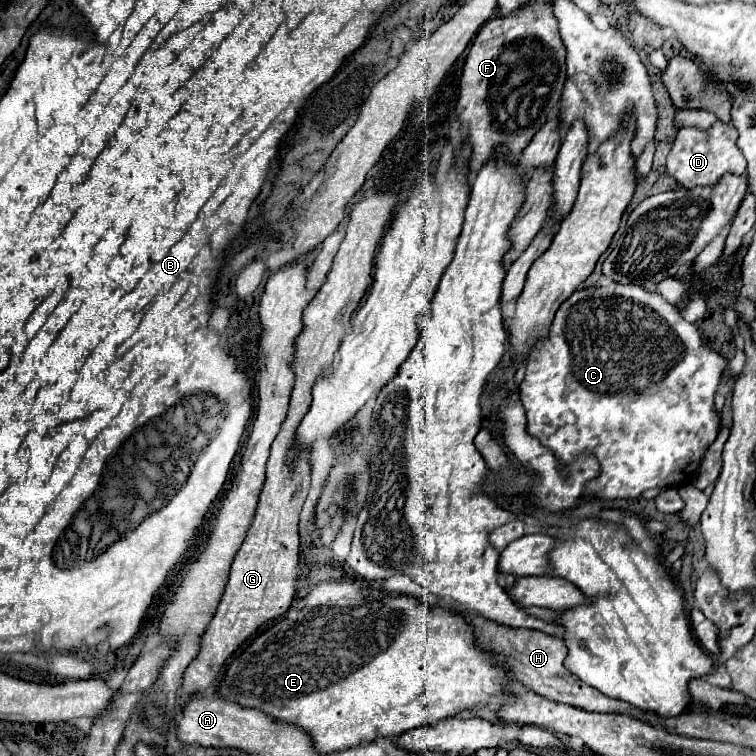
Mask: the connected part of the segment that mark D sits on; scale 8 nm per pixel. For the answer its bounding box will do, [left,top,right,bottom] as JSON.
[666,122,746,188]

